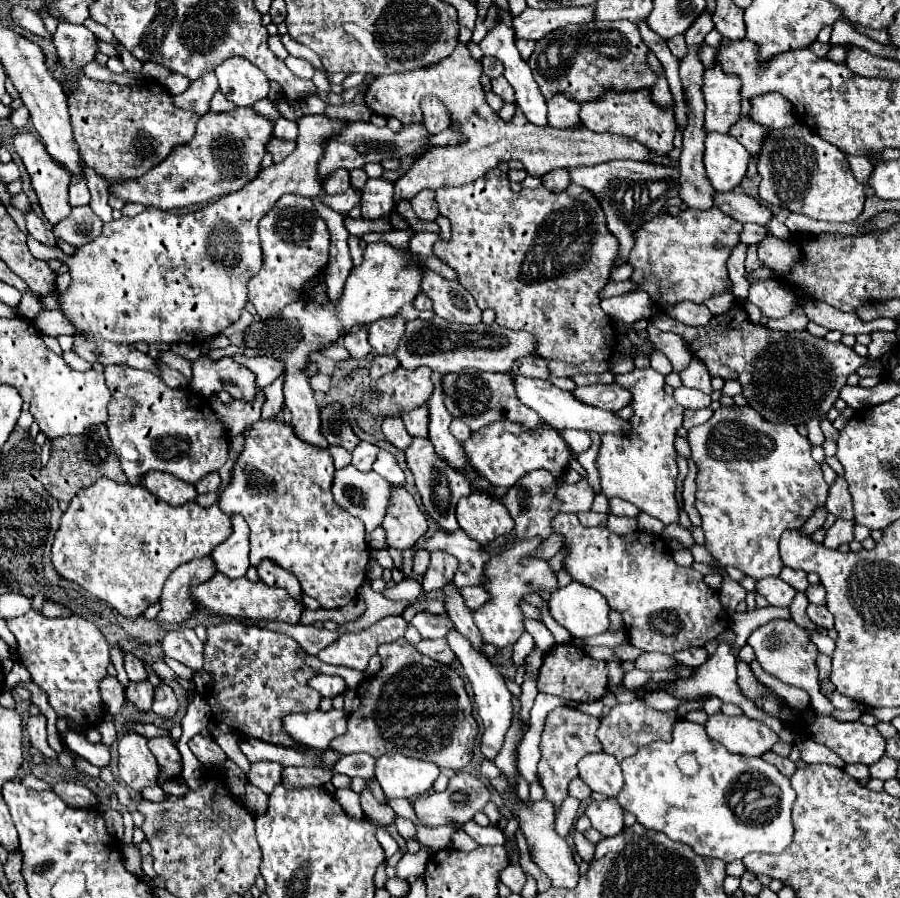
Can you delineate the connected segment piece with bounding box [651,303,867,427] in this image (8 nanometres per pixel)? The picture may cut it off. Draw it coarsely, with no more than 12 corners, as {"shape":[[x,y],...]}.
{"shape":[[733,303],[707,327],[663,313],[711,375],[771,423],[827,415],[867,361],[841,341],[777,333]]}

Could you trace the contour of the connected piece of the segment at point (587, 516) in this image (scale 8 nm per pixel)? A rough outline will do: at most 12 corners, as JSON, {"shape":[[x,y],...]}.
{"shape":[[577,513],[581,525],[597,527],[607,523],[605,513]]}

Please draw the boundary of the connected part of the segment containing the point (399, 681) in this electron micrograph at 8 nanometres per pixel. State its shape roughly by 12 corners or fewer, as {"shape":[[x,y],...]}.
{"shape":[[405,639],[329,749],[459,771],[479,727],[463,679]]}

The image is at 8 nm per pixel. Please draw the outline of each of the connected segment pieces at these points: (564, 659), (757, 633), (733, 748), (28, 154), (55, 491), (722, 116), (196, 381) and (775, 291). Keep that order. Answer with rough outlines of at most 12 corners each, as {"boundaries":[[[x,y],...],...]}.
{"boundaries":[[[573,643],[553,645],[539,693],[575,703],[609,691],[607,663]],[[775,619],[747,643],[763,671],[809,693],[819,715],[819,651],[795,621]],[[709,715],[705,731],[731,753],[763,755],[779,741],[745,715]],[[29,131],[17,133],[17,155],[31,177],[47,221],[71,213],[71,173]],[[105,425],[51,441],[41,483],[69,503],[101,477],[127,481]],[[719,59],[703,73],[705,129],[727,133],[741,79]],[[209,347],[191,367],[191,389],[203,397],[227,391],[251,401],[255,375],[233,357],[215,361]],[[777,281],[751,285],[747,299],[765,319],[787,317],[801,305]]]}

